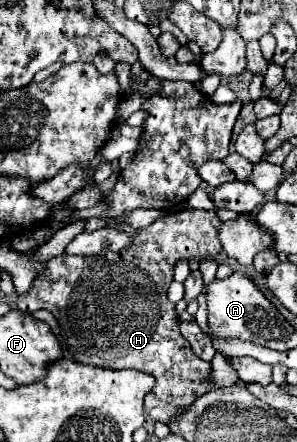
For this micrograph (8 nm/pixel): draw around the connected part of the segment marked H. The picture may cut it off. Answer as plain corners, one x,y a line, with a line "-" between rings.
186,208
138,230
132,248
124,252
50,258
32,288
18,296
18,308
24,314
40,308
52,312
60,326
62,346
74,360
112,370
136,368
154,376
156,386
146,396
146,412
152,420
168,422
180,408
216,388
210,380
212,364
200,360
180,334
176,308
166,298
166,290
176,260
218,256
220,226
214,212

